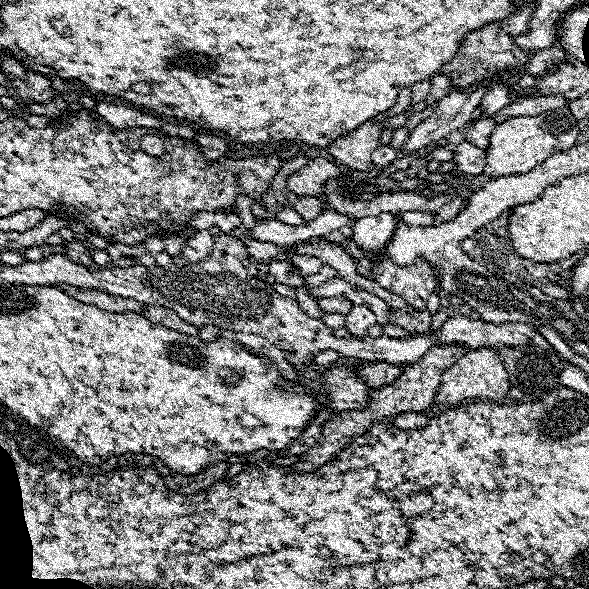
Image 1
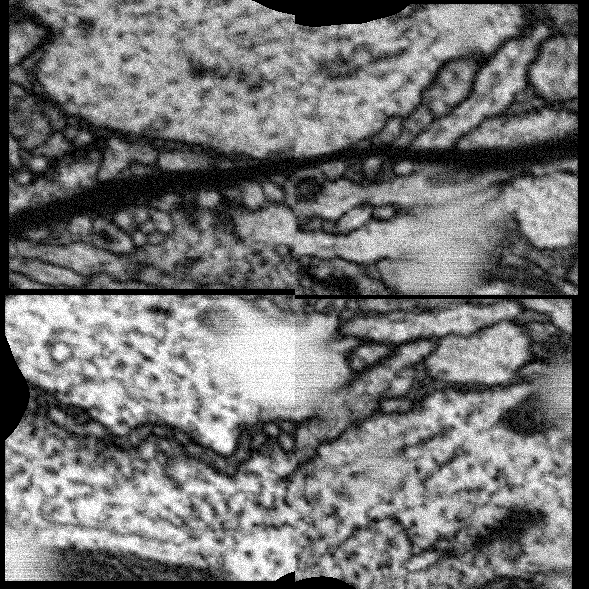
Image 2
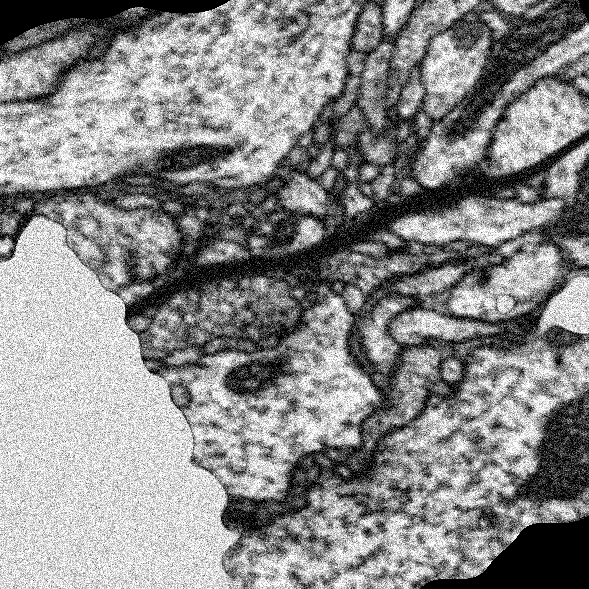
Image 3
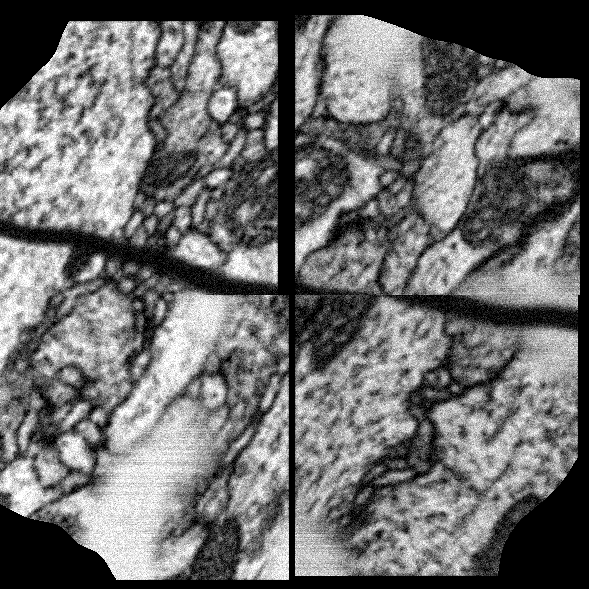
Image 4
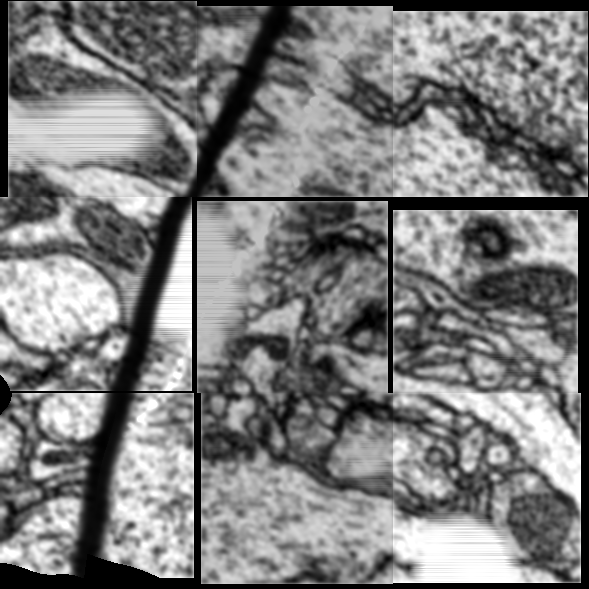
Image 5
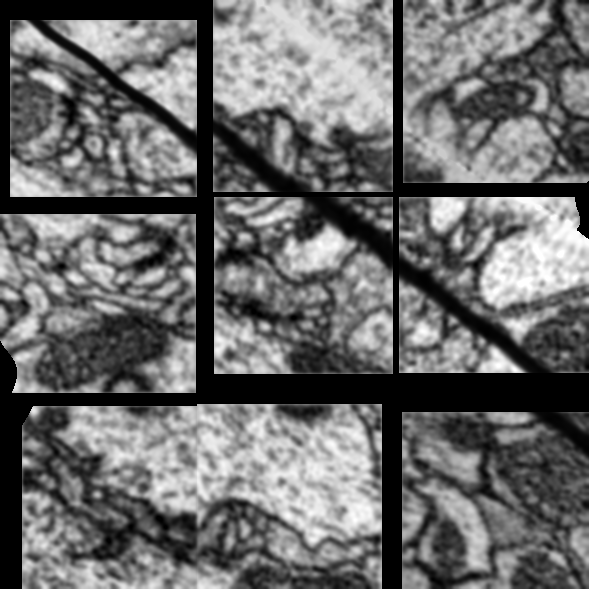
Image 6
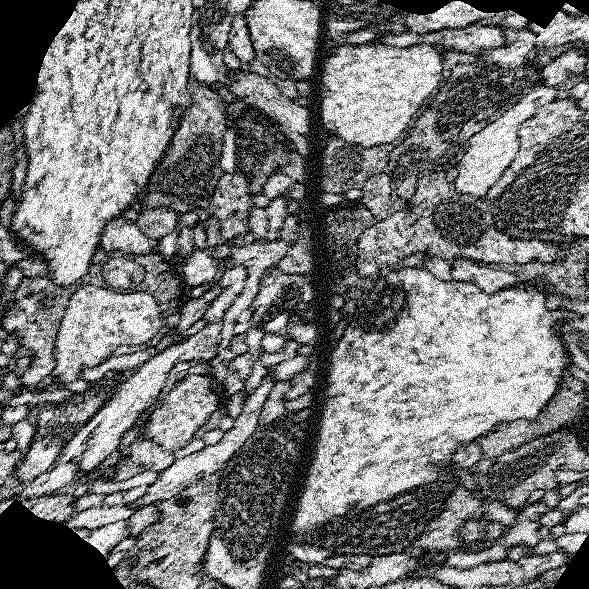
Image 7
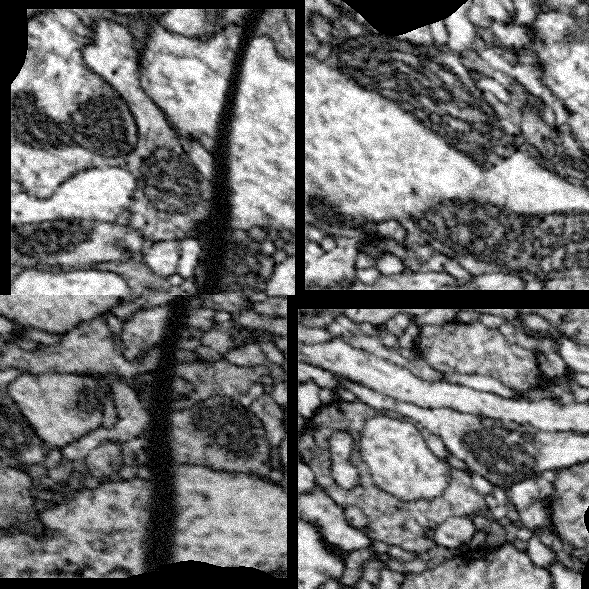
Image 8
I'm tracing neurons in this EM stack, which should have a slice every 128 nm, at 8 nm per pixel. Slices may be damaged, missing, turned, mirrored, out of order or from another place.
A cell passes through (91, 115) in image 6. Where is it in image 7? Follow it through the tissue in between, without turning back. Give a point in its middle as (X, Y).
(36, 322)

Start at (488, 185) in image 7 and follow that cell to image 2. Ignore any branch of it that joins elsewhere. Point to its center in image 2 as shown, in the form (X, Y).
(493, 355)

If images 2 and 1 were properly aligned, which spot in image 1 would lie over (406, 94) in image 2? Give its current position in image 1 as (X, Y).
(430, 67)

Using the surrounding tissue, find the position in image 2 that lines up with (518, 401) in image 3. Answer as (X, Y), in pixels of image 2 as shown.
(449, 475)

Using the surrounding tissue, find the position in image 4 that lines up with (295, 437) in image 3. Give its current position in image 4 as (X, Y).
(385, 380)

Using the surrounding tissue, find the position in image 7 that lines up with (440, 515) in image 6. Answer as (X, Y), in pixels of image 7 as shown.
(520, 307)

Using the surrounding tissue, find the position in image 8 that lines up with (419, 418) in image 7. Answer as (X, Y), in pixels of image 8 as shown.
(313, 122)

